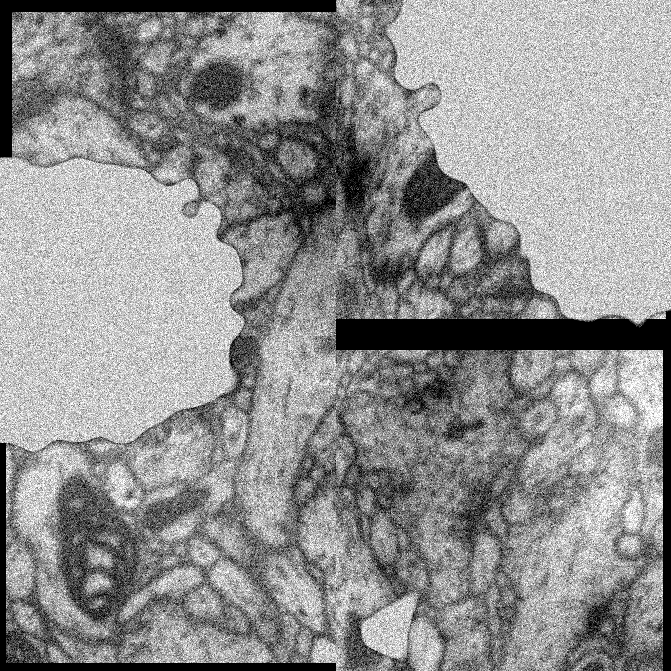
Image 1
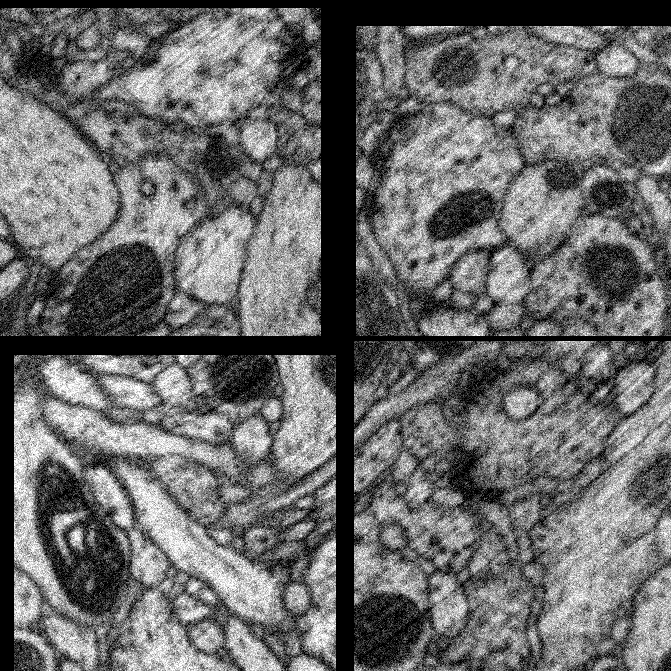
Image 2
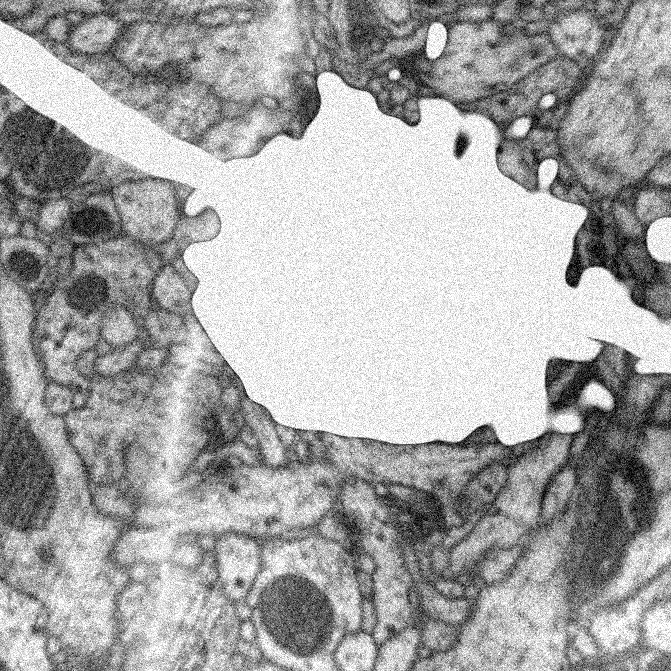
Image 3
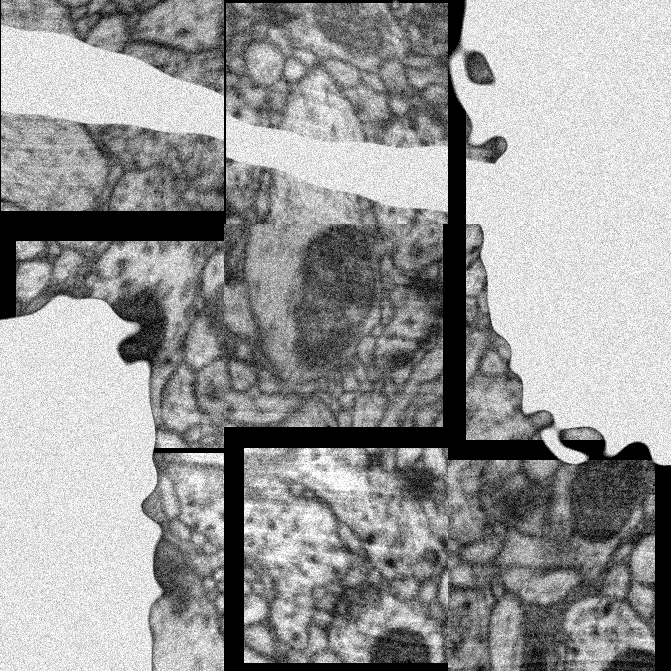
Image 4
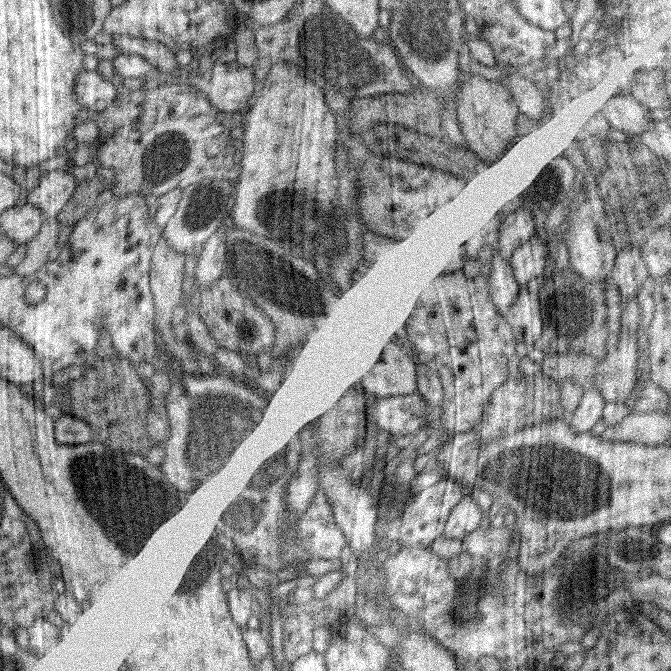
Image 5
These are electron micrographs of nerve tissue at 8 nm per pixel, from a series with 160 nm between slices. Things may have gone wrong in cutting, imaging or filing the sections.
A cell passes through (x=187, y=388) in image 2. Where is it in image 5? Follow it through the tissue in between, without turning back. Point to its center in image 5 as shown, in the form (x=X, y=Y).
(x=167, y=271)

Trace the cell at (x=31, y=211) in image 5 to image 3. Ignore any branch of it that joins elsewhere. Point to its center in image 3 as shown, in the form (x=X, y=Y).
(x=656, y=208)

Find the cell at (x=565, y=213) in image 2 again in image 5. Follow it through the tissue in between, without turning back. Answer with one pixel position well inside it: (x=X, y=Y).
(x=487, y=114)

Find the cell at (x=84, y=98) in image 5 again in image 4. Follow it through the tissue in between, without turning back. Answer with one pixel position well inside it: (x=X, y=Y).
(x=105, y=42)

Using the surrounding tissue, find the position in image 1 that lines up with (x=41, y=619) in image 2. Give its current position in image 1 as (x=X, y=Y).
(x=32, y=608)

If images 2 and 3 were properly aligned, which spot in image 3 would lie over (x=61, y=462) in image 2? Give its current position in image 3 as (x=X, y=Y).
(x=594, y=462)

